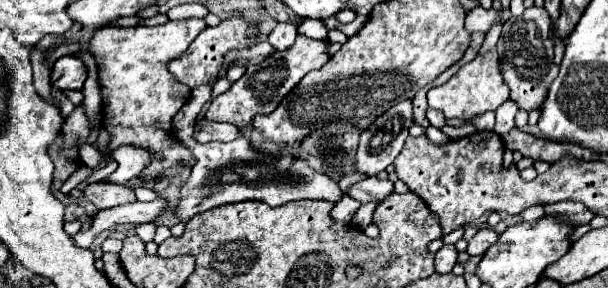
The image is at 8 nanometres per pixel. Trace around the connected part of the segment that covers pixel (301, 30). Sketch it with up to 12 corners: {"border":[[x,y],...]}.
{"border":[[306,19],[298,27],[298,35],[326,39],[328,29],[322,21]]}

